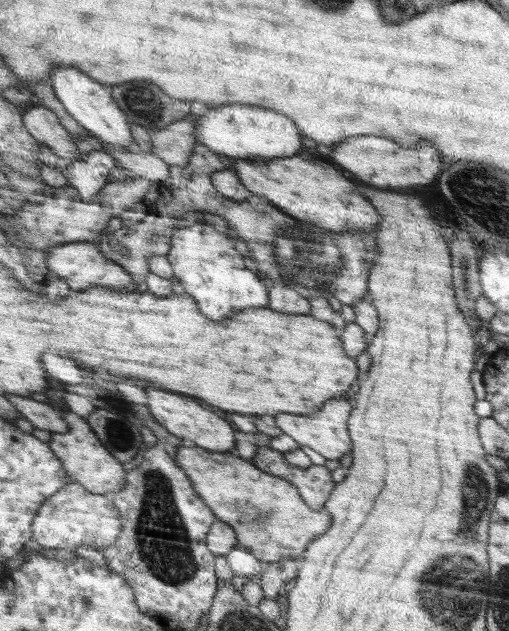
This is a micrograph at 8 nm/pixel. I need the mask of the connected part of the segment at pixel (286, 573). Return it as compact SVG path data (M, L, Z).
M293 559L264 564L264 569L259 573L259 584L265 598L276 599L279 594L288 588L296 577L298 567L298 562Z

